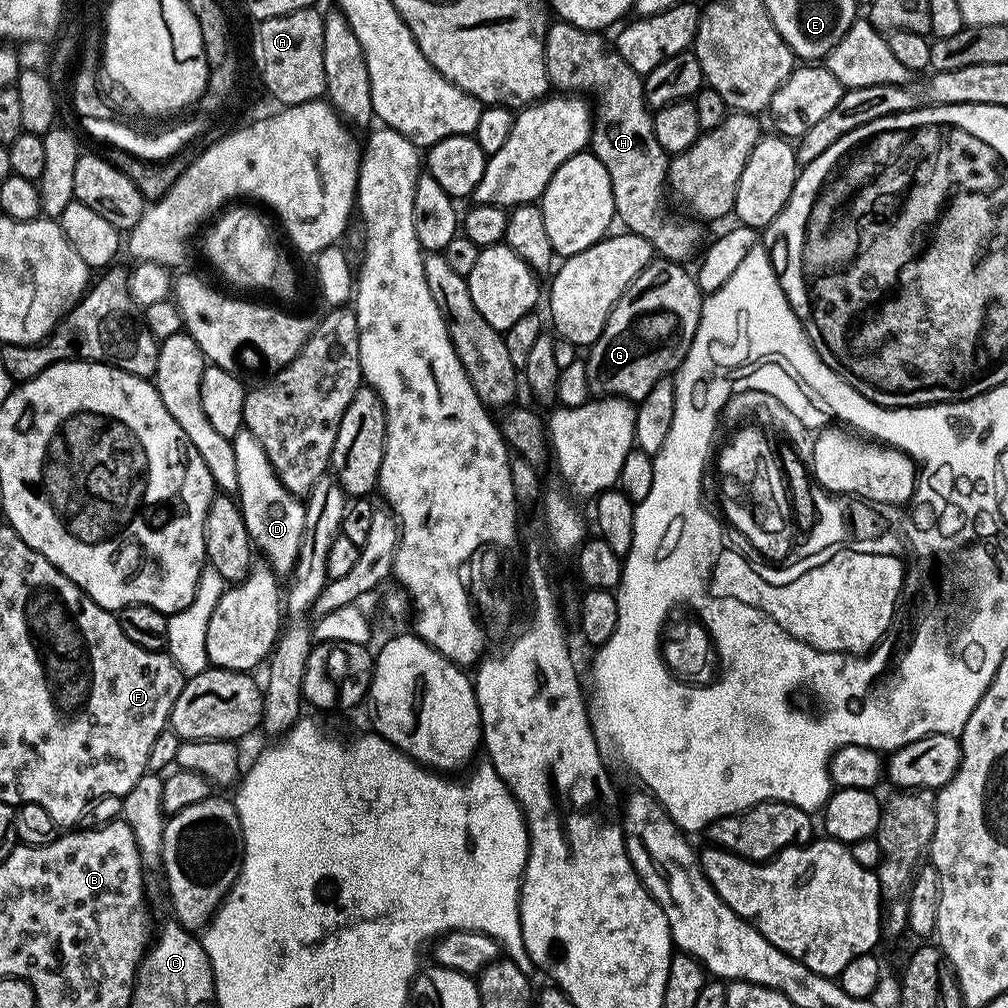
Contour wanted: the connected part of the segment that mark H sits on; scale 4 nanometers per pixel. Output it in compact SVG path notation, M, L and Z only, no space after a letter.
M557 19L555 22L549 23L548 33L546 34L546 42L544 43L544 57L546 58L546 70L548 71L548 79L553 85L556 84L557 89L563 90L568 94L587 94L594 101L594 119L592 121L592 138L590 141L590 150L602 162L602 166L606 166L606 174L610 174L610 186L614 190L614 206L616 207L615 219L620 220L625 229L634 234L638 234L642 238L646 238L646 242L652 244L653 253L657 257L665 260L675 260L677 262L688 262L692 255L699 253L702 248L700 244L700 228L701 225L695 219L687 218L688 220L679 220L676 216L668 216L668 212L664 209L664 192L666 196L666 189L668 188L668 161L670 159L669 153L662 150L662 146L658 146L658 138L654 138L654 130L652 129L653 113L650 111L648 101L644 98L644 81L641 73L634 71L630 66L626 66L626 62L614 50L610 50L610 40L607 35L600 32L591 32L585 28L579 28L573 24L567 24L565 20Z

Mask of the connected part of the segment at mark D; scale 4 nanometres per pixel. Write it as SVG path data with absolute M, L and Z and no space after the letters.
M242 430L231 437L231 441L236 467L235 495L252 539L252 547L259 555L260 552L264 555L263 563L277 577L291 577L298 562L298 550L302 550L302 534L306 530L305 501L282 486L274 466L270 466L270 458L266 458L266 450L262 450L262 442L258 442L254 434Z

